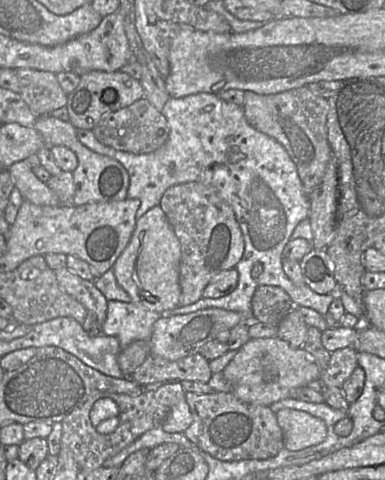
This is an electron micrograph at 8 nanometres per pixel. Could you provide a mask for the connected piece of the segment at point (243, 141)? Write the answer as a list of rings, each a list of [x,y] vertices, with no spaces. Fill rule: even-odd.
[[[197,93],[197,94],[192,94],[188,95],[185,97],[181,98],[173,98],[171,97],[164,105],[163,109],[161,110],[161,113],[166,117],[168,126],[170,128],[170,134],[169,138],[166,141],[164,145],[162,145],[160,148],[157,150],[147,153],[147,154],[132,154],[128,152],[122,152],[122,151],[117,151],[109,146],[105,146],[102,143],[100,143],[96,138],[92,130],[85,130],[85,129],[77,129],[77,138],[80,141],[81,144],[83,144],[85,147],[89,148],[90,150],[107,156],[111,159],[114,159],[118,161],[120,164],[123,165],[123,167],[127,170],[129,174],[129,187],[128,187],[128,198],[129,199],[139,199],[141,201],[140,206],[138,208],[138,211],[136,212],[136,219],[140,218],[143,216],[148,210],[155,206],[159,206],[162,195],[164,192],[171,186],[177,185],[177,184],[183,184],[186,182],[199,182],[202,183],[208,187],[211,187],[215,189],[218,194],[233,208],[233,211],[236,216],[236,220],[240,226],[240,229],[243,234],[244,238],[244,254],[242,259],[237,263],[234,269],[237,270],[239,274],[239,280],[238,280],[238,285],[237,288],[230,294],[223,296],[221,298],[201,298],[197,302],[187,305],[187,306],[182,306],[179,305],[177,308],[172,309],[172,310],[167,310],[164,312],[159,312],[162,313],[163,316],[172,316],[172,315],[180,315],[180,314],[189,314],[198,310],[203,310],[207,308],[221,308],[229,311],[235,311],[235,312],[240,312],[244,315],[250,315],[252,313],[252,298],[257,290],[258,287],[260,286],[277,286],[285,290],[288,295],[291,297],[291,300],[294,304],[294,306],[300,307],[308,307],[313,310],[316,310],[322,315],[325,315],[331,303],[334,301],[336,295],[335,294],[317,294],[313,292],[309,287],[307,286],[300,286],[298,287],[284,272],[283,267],[282,267],[282,259],[283,259],[283,251],[288,242],[291,240],[292,233],[296,226],[304,219],[309,218],[310,214],[310,198],[309,195],[305,192],[301,179],[299,177],[296,165],[294,162],[291,160],[290,156],[284,149],[284,147],[276,141],[274,138],[258,131],[254,127],[252,127],[245,115],[244,115],[244,110],[242,106],[233,104],[233,103],[228,103],[225,102],[224,100],[221,99],[221,97],[218,94],[212,94],[212,93]],[[256,263],[262,263],[263,265],[263,271],[262,273],[257,277],[253,278],[251,275],[251,271],[253,269],[253,266]]]

